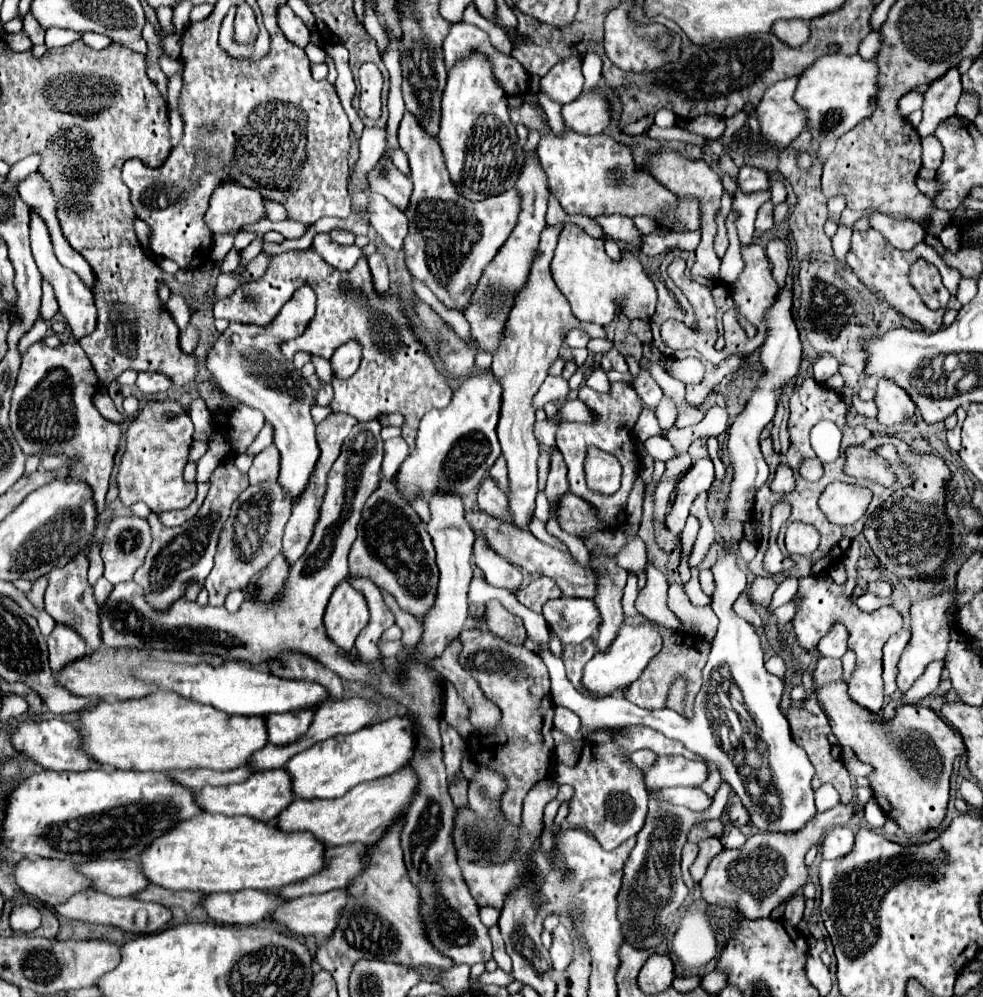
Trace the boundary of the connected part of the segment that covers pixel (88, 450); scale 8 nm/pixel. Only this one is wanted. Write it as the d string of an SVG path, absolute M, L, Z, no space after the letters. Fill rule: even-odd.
M45 342L33 344L21 360L21 370L17 376L17 384L11 396L11 410L9 410L9 422L15 440L19 442L25 456L29 454L61 454L71 460L69 476L75 480L81 480L89 484L93 490L93 500L97 508L97 522L101 520L101 514L105 510L105 494L109 488L109 478L113 472L113 460L121 444L121 428L117 422L111 422L99 414L99 410L93 406L93 394L97 392L97 374L85 356L85 352L79 348L79 342L67 342L57 348L49 348Z

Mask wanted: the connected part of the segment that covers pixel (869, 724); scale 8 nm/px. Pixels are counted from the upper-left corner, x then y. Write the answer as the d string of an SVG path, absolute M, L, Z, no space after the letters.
M841 680L815 690L841 746L849 746L859 760L873 768L867 780L873 796L883 802L879 806L883 810L891 810L885 812L885 816L895 820L909 836L937 830L947 814L953 760L965 754L961 736L925 706L897 706L895 716L885 720L881 714L873 714L849 700L847 684Z

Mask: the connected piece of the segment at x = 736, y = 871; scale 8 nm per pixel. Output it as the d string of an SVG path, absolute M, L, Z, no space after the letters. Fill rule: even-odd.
M837 804L827 812L817 814L811 824L801 832L759 832L747 838L739 850L723 848L707 866L707 874L699 882L703 890L703 900L709 904L729 906L741 912L749 920L769 918L771 910L783 900L791 898L807 882L807 866L803 862L807 850L821 840L821 836L835 826L845 826L855 814L855 806Z

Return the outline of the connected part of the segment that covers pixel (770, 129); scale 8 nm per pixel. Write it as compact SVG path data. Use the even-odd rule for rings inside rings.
M787 78L773 84L759 106L755 108L755 118L761 126L761 138L767 150L769 146L789 146L803 130L805 130L805 112L795 104L793 92L797 86L797 78Z

